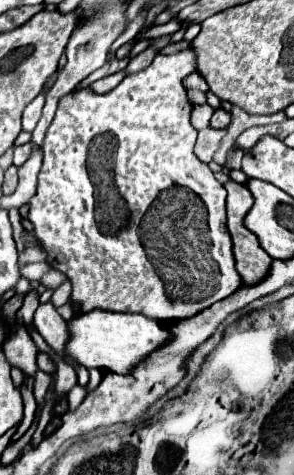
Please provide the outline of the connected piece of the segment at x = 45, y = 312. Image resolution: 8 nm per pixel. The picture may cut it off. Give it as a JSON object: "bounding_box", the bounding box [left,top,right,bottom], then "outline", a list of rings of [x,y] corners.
{"bounding_box":[34,302,68,358],"outline":[[[44,302],[36,308],[34,324],[36,324],[38,332],[42,334],[42,338],[46,340],[46,344],[52,350],[56,350],[62,358],[64,342],[68,340],[68,328],[66,328],[66,322],[62,320],[62,316],[56,312],[52,302]]]}

